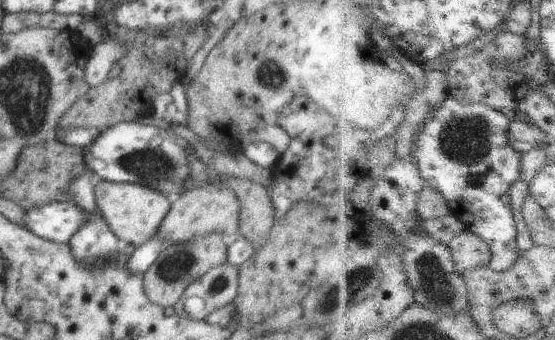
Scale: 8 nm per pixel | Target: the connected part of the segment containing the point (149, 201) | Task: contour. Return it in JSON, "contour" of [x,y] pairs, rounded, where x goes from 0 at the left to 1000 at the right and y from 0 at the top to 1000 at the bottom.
{"contour":[[[180,532],[169,550],[169,565],[182,638],[191,647],[196,676],[223,724],[249,726],[272,709],[285,688],[283,671],[310,606],[306,576],[283,565],[283,559],[272,559],[254,538]]]}

